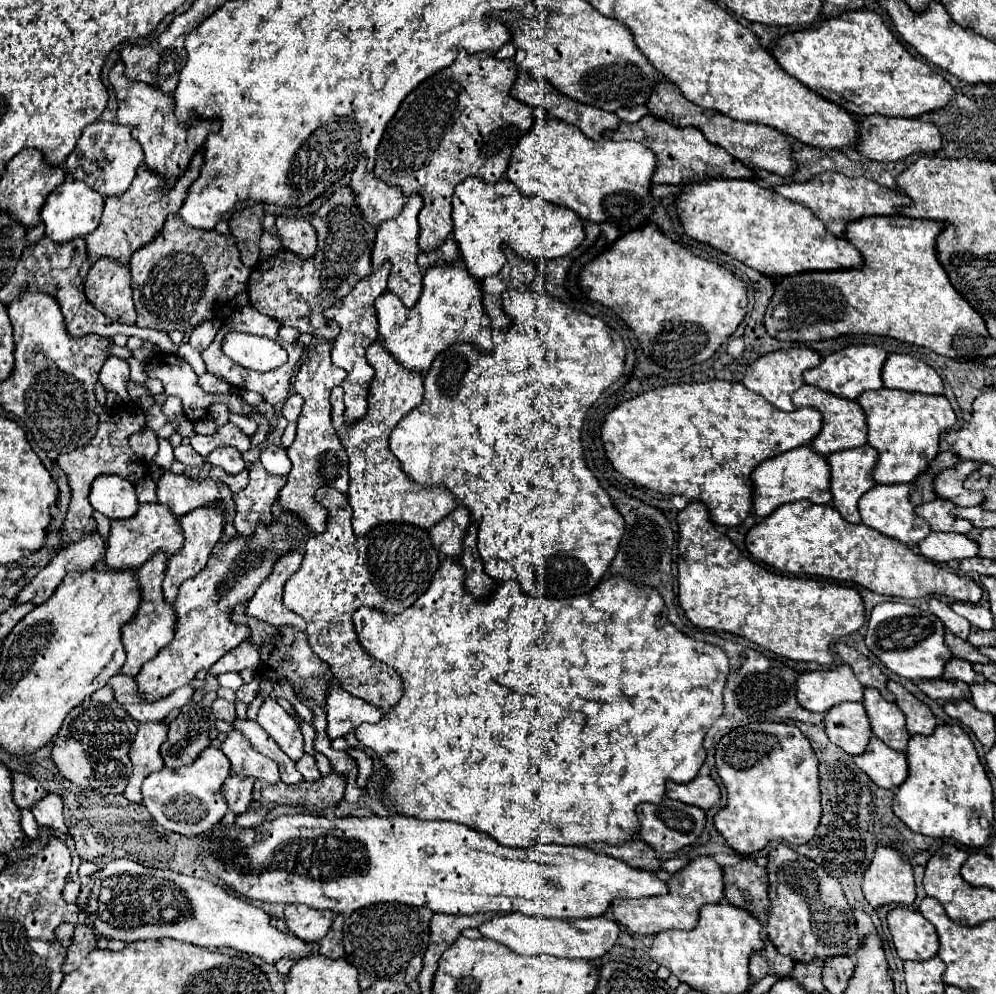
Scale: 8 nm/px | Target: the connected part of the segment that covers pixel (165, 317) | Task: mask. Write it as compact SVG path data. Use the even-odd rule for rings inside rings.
M172 213L166 217L166 223L156 237L156 241L148 243L136 255L130 259L130 275L132 275L132 295L134 295L134 305L138 313L138 327L150 327L158 329L164 333L170 333L174 329L180 331L192 331L200 323L214 319L218 311L232 301L238 293L246 291L248 287L248 277L250 269L242 265L240 253L234 245L234 237L222 237L216 231L202 231L186 225L180 215Z

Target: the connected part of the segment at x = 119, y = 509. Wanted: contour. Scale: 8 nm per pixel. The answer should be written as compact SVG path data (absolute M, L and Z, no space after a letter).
M102 475L92 483L90 503L108 519L130 519L138 509L134 485L116 475Z

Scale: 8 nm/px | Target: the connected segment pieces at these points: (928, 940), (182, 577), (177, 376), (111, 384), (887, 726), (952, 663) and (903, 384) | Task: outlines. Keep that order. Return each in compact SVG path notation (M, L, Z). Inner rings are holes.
M896 907L888 913L888 931L902 961L924 961L938 953L938 935L920 911Z
M200 507L190 511L188 515L180 517L180 527L184 531L184 547L172 555L168 559L168 567L166 567L166 577L162 583L164 589L164 599L168 603L172 603L178 595L178 587L186 581L196 577L202 569L204 563L208 563L208 555L212 553L212 547L218 543L218 539L222 537L222 529L224 529L224 521L226 521L226 513L222 511L222 507Z
M158 353L148 365L146 365L146 373L148 377L156 377L162 381L164 389L166 389L166 395L174 395L174 397L180 397L182 401L182 407L184 407L184 415L188 421L200 421L200 419L206 419L208 417L208 409L210 405L214 403L226 403L230 407L232 413L240 413L240 415L246 415L252 411L252 407L248 407L240 397L234 397L232 393L228 395L212 395L212 393L204 393L198 385L198 377L196 373L192 371L192 367L180 359L178 355L166 355L166 353Z
M110 357L100 371L100 383L104 385L104 389L120 395L124 401L132 401L126 389L128 381L130 381L130 369L128 369L126 359Z
M864 687L862 705L868 713L872 733L894 751L906 751L910 735L906 731L904 713L898 711L898 705L884 701L880 693L874 691L872 687Z
M952 657L948 661L948 665L944 667L942 679L946 679L946 681L964 681L964 683L972 685L972 683L978 681L978 673L974 673L974 669L972 669L972 665L968 661Z
M888 355L882 369L882 381L888 389L916 391L926 395L944 393L944 383L938 373L930 365L910 355Z

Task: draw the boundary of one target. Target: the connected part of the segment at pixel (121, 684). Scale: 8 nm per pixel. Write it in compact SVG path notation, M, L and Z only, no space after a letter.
M114 675L110 681L108 681L108 687L112 689L114 693L114 699L122 705L126 703L140 703L140 695L136 691L136 683L134 683L134 677L128 677L128 675Z

